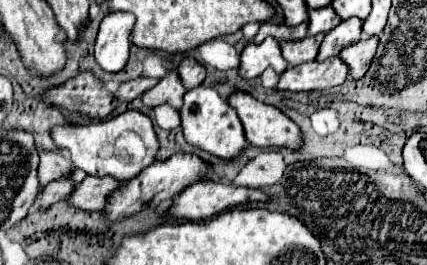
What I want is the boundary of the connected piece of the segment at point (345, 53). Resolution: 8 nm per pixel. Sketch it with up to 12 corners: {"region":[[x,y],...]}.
{"region":[[378,38],[344,48],[338,54],[348,64],[352,80],[368,72]]}

